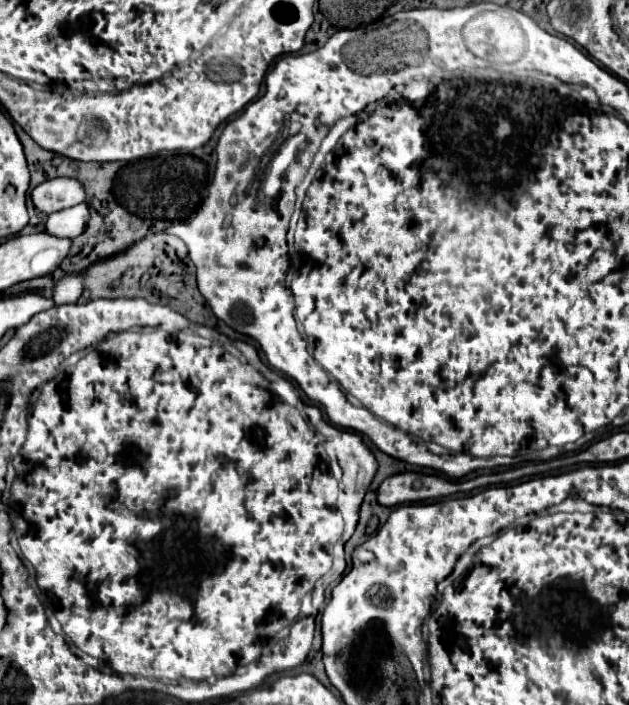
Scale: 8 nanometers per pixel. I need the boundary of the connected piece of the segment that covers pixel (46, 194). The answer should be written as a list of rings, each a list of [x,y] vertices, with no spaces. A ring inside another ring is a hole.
[[[65,177],[49,179],[33,189],[31,201],[39,211],[51,215],[51,213],[57,213],[57,211],[83,203],[85,191],[83,191],[81,183],[75,179],[65,179]]]

